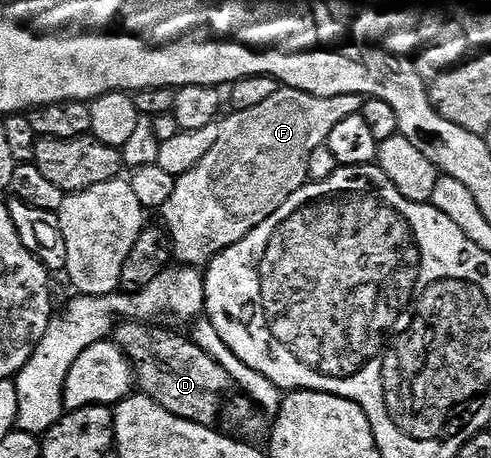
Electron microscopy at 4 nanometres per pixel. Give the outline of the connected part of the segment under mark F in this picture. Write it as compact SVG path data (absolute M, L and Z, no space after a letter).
M284 91L273 92L258 107L250 107L250 111L228 113L219 122L220 134L214 147L206 151L194 169L175 178L174 191L160 206L158 216L164 220L171 252L181 266L207 266L222 250L266 223L309 180L310 155L325 148L330 131L342 119L357 116L365 102L355 93L314 97L280 92Z

